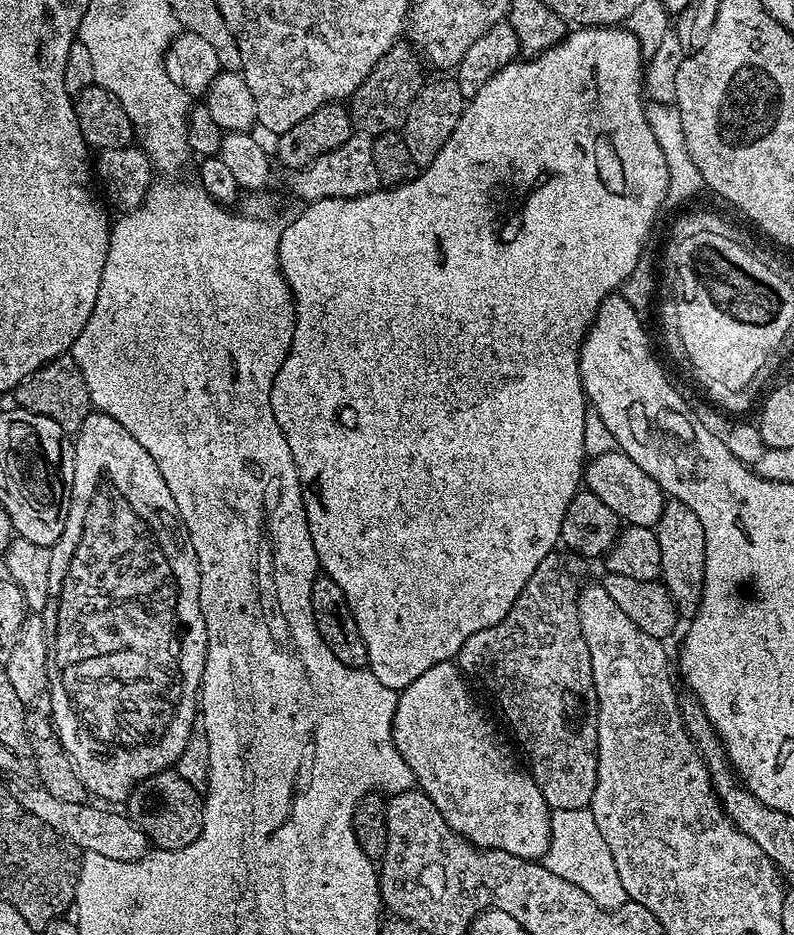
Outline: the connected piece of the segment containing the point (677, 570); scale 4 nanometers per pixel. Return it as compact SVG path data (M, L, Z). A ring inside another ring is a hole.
M665 499L662 518L656 523L658 550L662 550L662 571L660 580L673 599L679 615L684 618L695 616L702 602L704 589L704 571L706 570L706 534L702 530L702 522L698 522L698 514L686 506L686 502Z

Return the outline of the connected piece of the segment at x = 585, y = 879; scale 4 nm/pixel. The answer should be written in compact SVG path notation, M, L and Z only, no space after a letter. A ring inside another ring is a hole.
M591 807L578 810L555 810L552 812L552 841L544 851L543 864L558 878L574 882L600 908L613 909L629 900L626 890L622 890L622 878L618 878L618 866L614 866L614 854L606 846L606 838L598 831Z

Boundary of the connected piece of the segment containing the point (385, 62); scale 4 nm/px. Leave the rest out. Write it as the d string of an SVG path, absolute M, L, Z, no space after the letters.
M407 43L393 44L392 49L377 62L376 69L350 97L352 126L357 133L375 138L383 132L399 132L403 129L410 106L426 83L426 75L420 69L420 64L421 57Z

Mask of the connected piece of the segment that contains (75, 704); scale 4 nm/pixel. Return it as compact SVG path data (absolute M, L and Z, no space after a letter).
M91 411L88 413L86 422L82 422L82 426L74 434L74 443L76 453L74 454L74 482L72 483L72 501L70 502L70 510L66 518L66 526L62 530L62 538L58 538L58 542L52 545L52 557L50 558L50 594L48 601L43 610L44 629L46 630L46 646L48 647L48 687L46 694L50 698L50 706L52 707L52 724L56 727L56 736L62 742L62 746L66 750L66 754L72 759L76 765L76 773L82 778L82 782L88 787L89 793L97 801L112 802L108 800L127 801L128 796L135 790L138 784L141 784L146 778L150 778L159 772L169 771L179 760L179 756L186 750L187 742L190 741L192 727L198 717L198 701L200 698L200 683L202 682L202 674L206 666L206 654L208 653L208 631L206 630L206 618L200 609L200 571L198 570L198 558L196 551L192 549L192 543L189 542L184 531L184 525L178 514L178 506L174 502L174 494L170 494L170 486L166 486L166 478L162 478L162 470L158 470L158 462L154 462L154 458L150 454L146 454L146 450L138 441L134 439L134 434L130 434L130 430L126 430L126 426L122 426L122 422L114 422L114 418L110 418L105 412Z

